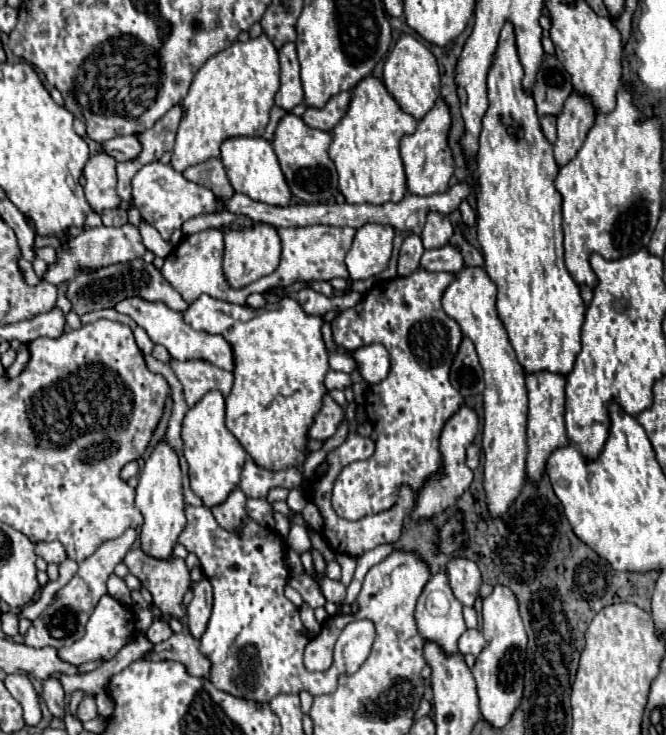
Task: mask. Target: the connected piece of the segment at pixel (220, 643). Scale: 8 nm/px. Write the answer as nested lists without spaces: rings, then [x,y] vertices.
[[[186,505],[184,513],[186,527],[178,543],[200,559],[204,575],[214,587],[214,607],[200,639],[200,651],[212,661],[210,681],[218,689],[262,703],[280,693],[308,691],[316,697],[334,691],[338,675],[358,671],[374,641],[374,625],[366,619],[344,627],[334,646],[330,671],[306,671],[302,653],[308,639],[298,607],[284,595],[290,569],[286,567],[286,543],[274,529],[246,517],[238,531],[228,531],[216,523],[212,511],[204,505]]]

